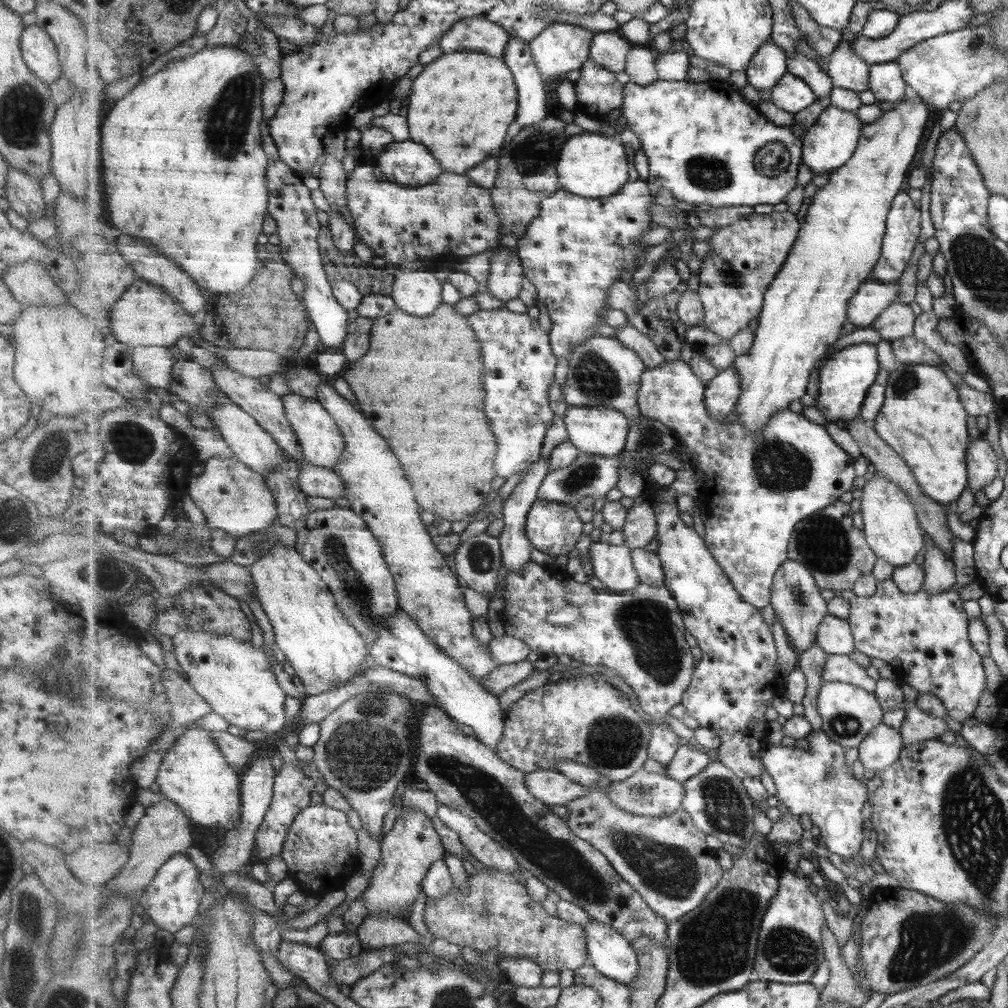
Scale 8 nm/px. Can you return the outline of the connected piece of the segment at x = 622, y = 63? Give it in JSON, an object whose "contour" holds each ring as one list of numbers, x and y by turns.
{"contour":[[605,31,596,33,592,49,591,59,595,59,607,70,626,72,629,53,633,44,625,37,615,34,615,32]]}

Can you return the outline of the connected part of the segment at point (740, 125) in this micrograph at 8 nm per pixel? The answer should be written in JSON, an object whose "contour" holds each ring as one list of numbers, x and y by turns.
{"contour":[[710,78,703,82,693,82,689,80,668,81,659,79,649,85,639,85,629,82,624,93,624,103,622,106,622,116,627,121,627,127,633,131,641,142,641,149,648,158,650,165,649,182,657,184,659,187,668,188,681,202,686,202,694,207,699,204,710,204,715,208,726,206,748,206,757,204,779,204,785,202,788,194,797,187,797,174,799,166,803,165,803,142,802,136,793,135,791,127,775,126,767,120,757,108,753,108,741,98,740,89,735,88,728,80]]}

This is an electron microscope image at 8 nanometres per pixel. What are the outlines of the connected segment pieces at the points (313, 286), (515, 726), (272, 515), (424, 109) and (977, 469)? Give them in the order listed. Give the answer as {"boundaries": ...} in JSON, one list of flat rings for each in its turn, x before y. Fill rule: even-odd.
{"boundaries":[[[281,161,269,163,267,167,267,182,270,188,269,212,278,222,278,235,281,241,279,245,288,254,287,263,299,274,299,278,305,282,305,295,303,301,306,304,310,318,313,320,316,332,325,346,334,351,343,348,346,336,350,330,350,319,347,309,339,304,334,295,331,282,327,280,325,268,323,268,322,251,319,247,319,234,322,224,318,219,317,208,311,200,311,190,303,184,303,180,291,167]],[[588,675,585,677,575,677,574,679,547,682,543,687,537,687,525,693,510,709,507,710,505,730,497,751,498,755,505,762,510,763,510,765,517,768,517,770,523,771,526,775,531,774,532,772,537,772,538,770,553,769,555,766,558,766,559,762,562,760,574,760,575,762,580,762,599,769,599,772,602,772,602,775,606,780,612,783,633,776,645,766,645,762,650,758,650,754,648,753,650,740,651,727,649,727,649,724,647,724,639,714,635,713,635,708,631,706,631,702,625,698,621,690,607,682,604,675,599,678,595,675,594,678]],[[208,458,200,475,189,476,188,495,202,510,207,524,240,538,247,534,272,527,278,521,276,498,264,476,237,458]],[[475,51,443,53,413,80,406,116,409,134,413,142,431,146,444,172,466,175,506,145,519,103,518,84,504,58]],[[983,436,970,442,966,452,966,462,967,488,972,493,991,484,991,480,995,478,997,460,995,460,993,449]]]}

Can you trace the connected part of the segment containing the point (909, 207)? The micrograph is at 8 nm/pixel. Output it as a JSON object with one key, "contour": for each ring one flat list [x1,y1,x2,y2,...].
{"contour":[[899,190,897,196,891,201,891,210,887,217,887,230,884,237,883,250,881,258,873,267,871,278,869,280,885,282,891,284,896,282,902,275,903,269,907,266,913,248,918,243,920,231,920,209,915,206,915,202,910,199,908,193]]}

